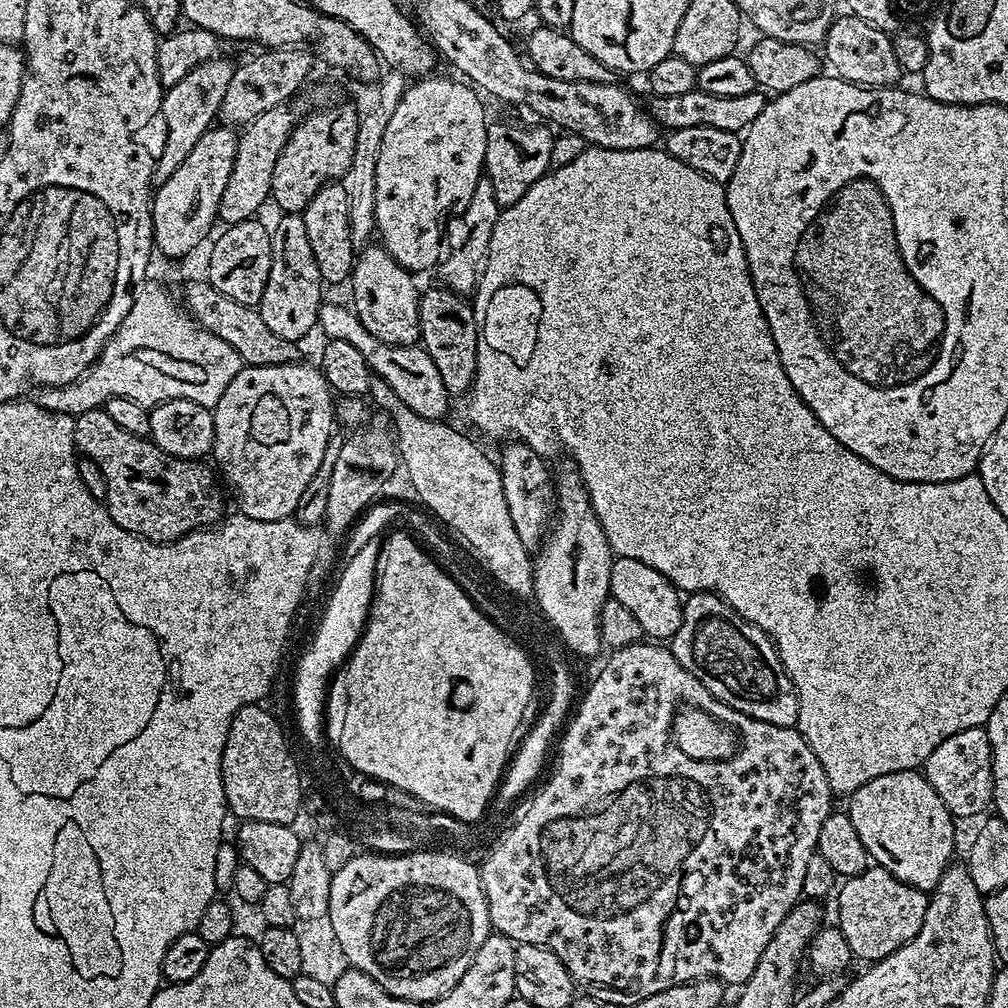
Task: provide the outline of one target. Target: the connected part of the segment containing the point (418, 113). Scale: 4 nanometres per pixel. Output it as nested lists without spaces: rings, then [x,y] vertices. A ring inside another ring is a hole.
[[[429,74],[407,85],[397,110],[387,123],[377,162],[375,231],[383,248],[413,274],[421,274],[427,268],[435,269],[439,265],[448,222],[453,216],[462,215],[470,203],[474,186],[478,186],[482,179],[486,154],[489,121],[484,120],[481,93],[463,79],[451,80],[448,76],[436,75]]]

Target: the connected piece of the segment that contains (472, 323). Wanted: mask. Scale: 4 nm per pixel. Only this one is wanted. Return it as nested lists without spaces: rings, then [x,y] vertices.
[[[435,286],[424,288],[420,294],[420,339],[430,362],[438,366],[442,374],[442,386],[446,386],[449,397],[467,397],[472,391],[478,362],[478,316],[473,305],[465,297],[449,288]]]

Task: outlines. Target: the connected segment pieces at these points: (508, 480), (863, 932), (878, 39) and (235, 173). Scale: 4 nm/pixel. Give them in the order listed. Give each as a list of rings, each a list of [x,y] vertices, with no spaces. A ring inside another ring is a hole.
[[[508,442],[504,453],[498,456],[501,472],[502,487],[506,494],[507,509],[510,510],[514,529],[522,540],[522,545],[529,550],[539,549],[550,528],[550,521],[554,516],[554,492],[550,484],[550,472],[544,469],[544,460],[536,456],[536,452],[528,442]],[[548,484],[548,488],[546,487]]]
[[[869,866],[866,870],[862,870],[862,874],[847,877],[839,885],[834,896],[837,920],[835,920],[835,923],[838,925],[840,933],[846,938],[853,957],[857,961],[875,962],[884,960],[890,954],[894,954],[894,950],[906,946],[906,942],[910,942],[916,937],[918,930],[922,930],[922,922],[926,918],[926,910],[928,909],[928,898],[929,893],[894,878],[894,874],[890,874],[885,868]]]
[[[840,14],[833,20],[822,45],[822,56],[827,67],[829,64],[832,67],[829,69],[841,80],[849,80],[852,84],[863,84],[866,88],[886,88],[895,85],[899,81],[896,79],[901,79],[902,76],[898,66],[898,58],[894,58],[892,36],[887,32],[883,32],[880,28],[876,28],[870,22],[851,14]]]
[[[279,104],[266,114],[258,114],[249,124],[243,125],[236,142],[234,166],[230,170],[230,180],[222,190],[220,199],[219,219],[225,225],[237,224],[243,220],[251,220],[257,215],[256,211],[265,203],[269,203],[274,182],[274,166],[278,163],[278,154],[282,154],[282,146],[296,129],[298,115],[288,104]]]

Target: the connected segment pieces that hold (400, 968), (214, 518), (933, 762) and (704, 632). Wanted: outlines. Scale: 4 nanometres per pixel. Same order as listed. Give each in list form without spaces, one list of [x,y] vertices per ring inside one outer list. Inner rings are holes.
[[[364,850],[354,855],[332,873],[327,916],[351,967],[370,974],[370,978],[392,996],[413,1000],[422,1006],[441,1000],[462,982],[462,974],[470,970],[478,950],[482,950],[482,942],[486,942],[493,931],[480,869],[472,871],[468,864],[438,856],[434,850],[400,855]]]
[[[103,407],[86,410],[81,416],[75,417],[75,422],[72,442],[77,453],[93,460],[98,470],[102,470],[102,478],[106,478],[106,507],[110,518],[114,518],[122,530],[141,536],[144,540],[153,540],[155,544],[168,544],[200,528],[215,525],[225,515],[224,496],[220,493],[221,481],[217,473],[213,469],[212,473],[204,462],[166,454],[166,450],[152,443],[151,439],[122,430],[122,426],[118,426],[118,422],[114,422],[114,418],[110,418]]]
[[[987,727],[958,730],[958,734],[950,734],[950,738],[939,744],[934,754],[930,754],[930,758],[926,758],[922,765],[922,775],[930,782],[930,786],[934,786],[934,794],[942,798],[944,805],[952,811],[953,817],[976,816],[984,811],[987,813],[992,804],[992,747]]]
[[[693,592],[683,606],[682,626],[678,626],[678,634],[670,641],[674,658],[678,658],[681,666],[690,670],[726,706],[734,706],[734,710],[774,726],[796,728],[800,705],[796,687],[786,674],[771,638],[758,626],[746,622],[713,592]]]

